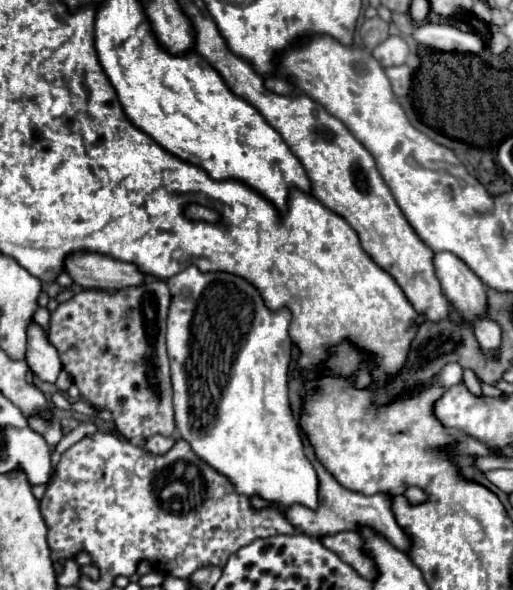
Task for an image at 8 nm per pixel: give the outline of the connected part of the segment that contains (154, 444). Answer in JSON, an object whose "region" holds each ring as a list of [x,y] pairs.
{"region":[[[154,435],[154,437],[150,437],[150,439],[146,441],[144,449],[146,449],[146,451],[150,451],[150,453],[156,453],[156,455],[160,455],[160,453],[166,453],[166,451],[168,451],[172,445],[174,445],[174,437]]]}

